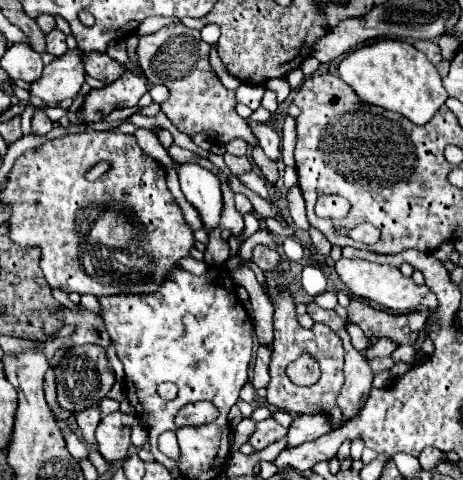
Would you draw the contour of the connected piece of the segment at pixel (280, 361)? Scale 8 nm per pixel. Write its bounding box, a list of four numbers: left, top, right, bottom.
[266,289,344,413]

